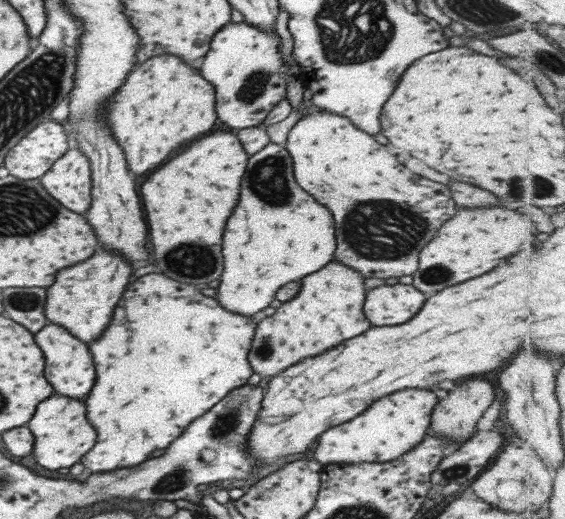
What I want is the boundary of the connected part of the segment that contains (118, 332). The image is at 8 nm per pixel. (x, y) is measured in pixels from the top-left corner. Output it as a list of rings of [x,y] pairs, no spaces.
[[[146,274],[128,284],[112,310],[108,328],[87,346],[96,380],[84,404],[86,420],[96,430],[96,444],[84,454],[80,464],[90,472],[132,468],[152,458],[154,450],[166,448],[192,420],[208,412],[228,392],[247,384],[252,374],[247,353],[254,332],[252,318],[226,312],[214,298],[202,296],[194,286],[162,274]]]

